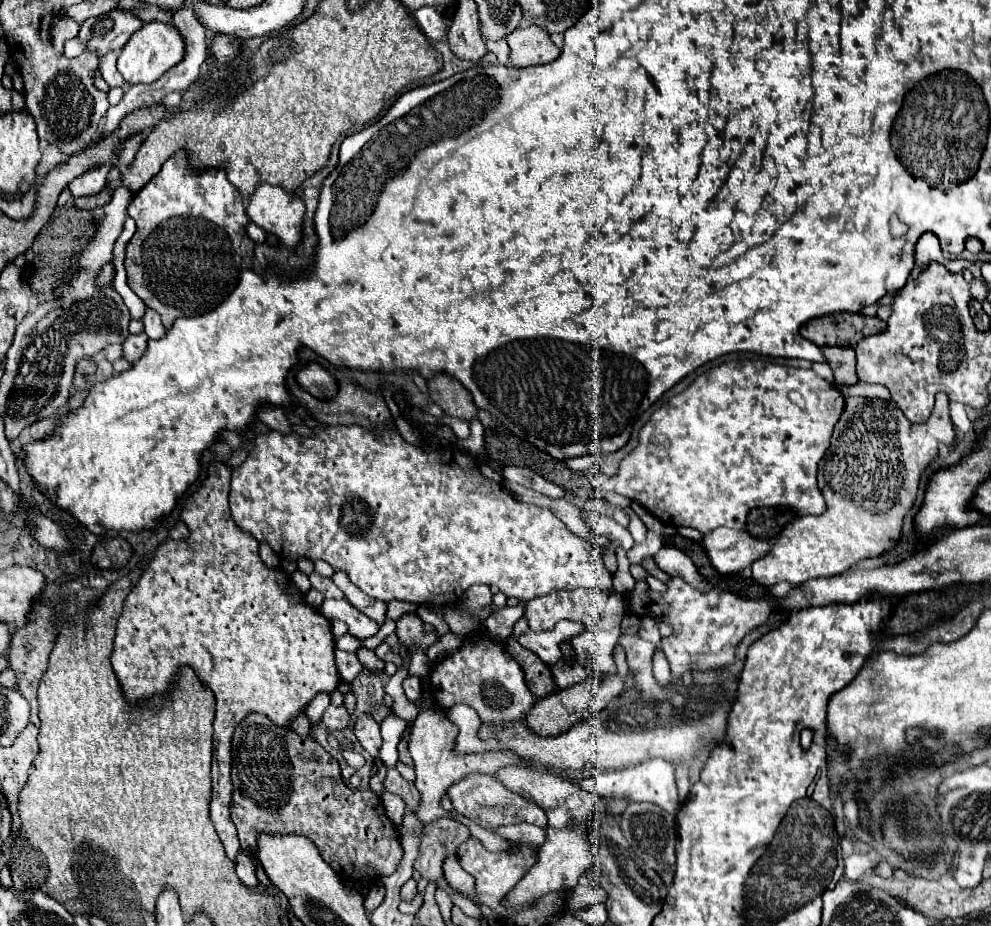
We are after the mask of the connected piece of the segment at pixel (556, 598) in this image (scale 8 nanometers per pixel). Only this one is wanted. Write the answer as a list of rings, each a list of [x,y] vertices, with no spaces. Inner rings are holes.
[[[556,590],[556,594],[546,594],[544,598],[534,598],[526,604],[524,616],[528,618],[530,630],[552,630],[560,620],[580,620],[586,626],[594,626],[600,622],[604,612],[606,594],[602,590]]]

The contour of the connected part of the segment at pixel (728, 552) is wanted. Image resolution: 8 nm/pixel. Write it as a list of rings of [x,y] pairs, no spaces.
[[[716,528],[714,532],[704,536],[704,550],[710,558],[710,562],[714,564],[714,568],[720,574],[734,574],[744,570],[746,566],[750,566],[752,562],[756,562],[758,558],[762,558],[764,554],[768,554],[772,546],[766,540],[754,538],[750,536],[746,530],[732,530],[732,528]]]

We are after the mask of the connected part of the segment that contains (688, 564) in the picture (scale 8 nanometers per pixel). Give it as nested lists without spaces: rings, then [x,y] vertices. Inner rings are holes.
[[[662,546],[662,548],[658,550],[658,554],[654,554],[654,562],[656,562],[656,566],[658,566],[660,570],[664,570],[666,574],[670,574],[670,576],[680,576],[680,578],[684,578],[686,582],[690,582],[692,586],[696,586],[696,588],[700,588],[700,590],[704,590],[704,592],[712,586],[710,582],[706,582],[706,580],[698,574],[698,570],[696,570],[694,562],[690,560],[690,556],[684,554],[682,550],[674,548],[674,546]]]

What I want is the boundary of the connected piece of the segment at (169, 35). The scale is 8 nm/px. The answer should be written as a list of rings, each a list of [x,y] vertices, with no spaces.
[[[148,22],[140,30],[136,30],[122,48],[122,54],[118,58],[118,70],[128,84],[152,82],[160,78],[166,70],[176,66],[176,62],[180,62],[182,56],[184,56],[184,40],[178,34],[178,30],[170,24]]]

